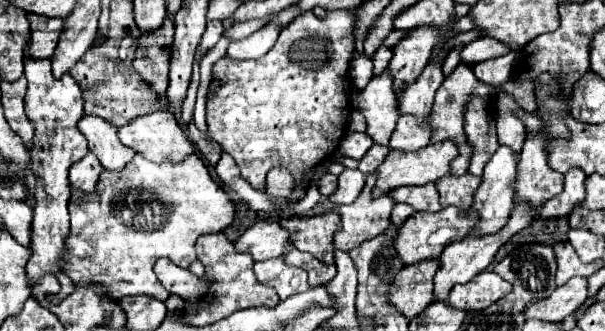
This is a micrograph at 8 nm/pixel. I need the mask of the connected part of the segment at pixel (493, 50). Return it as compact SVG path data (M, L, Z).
M479 37L476 41L468 43L464 47L464 51L460 53L462 55L462 61L468 63L468 65L476 65L489 59L496 59L500 55L506 55L510 49L506 49L506 45L502 45L500 41L494 39L494 37Z

